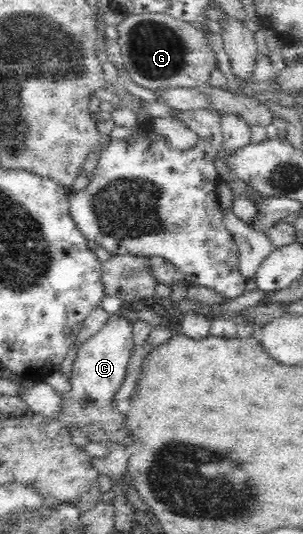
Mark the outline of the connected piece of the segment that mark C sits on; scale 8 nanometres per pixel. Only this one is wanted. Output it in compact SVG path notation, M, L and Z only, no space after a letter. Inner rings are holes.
M119 313L110 314L109 321L99 333L81 342L70 373L71 389L64 397L62 396L64 405L59 412L59 422L67 431L79 431L91 442L108 445L114 443L114 445L123 445L127 449L129 445L135 443L135 437L129 435L130 427L128 427L126 411L119 409L119 405L113 407L115 393L123 387L127 379L133 347L135 347L133 322L131 319L119 317ZM85 399L91 401L91 406L78 407L78 404Z

